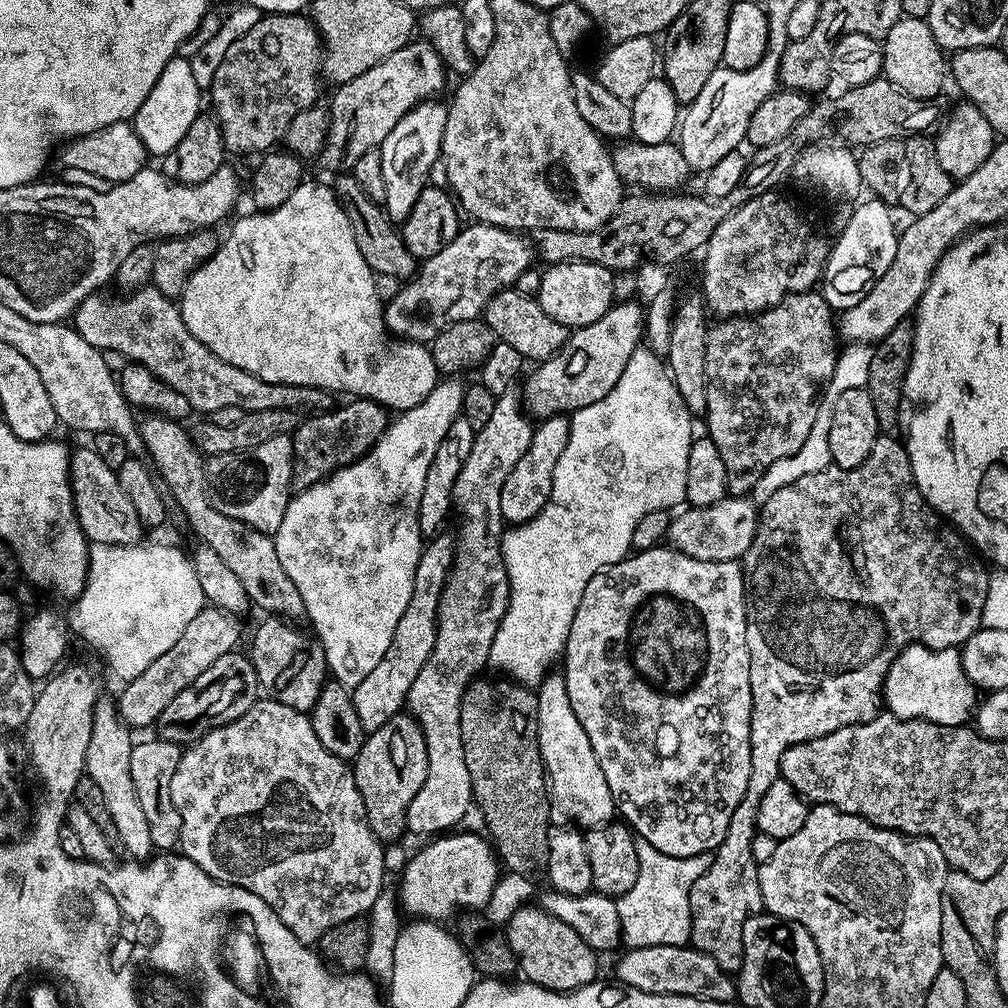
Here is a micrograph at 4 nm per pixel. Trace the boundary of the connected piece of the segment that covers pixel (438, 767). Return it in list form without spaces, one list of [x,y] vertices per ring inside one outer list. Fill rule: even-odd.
[[[509,390],[497,396],[494,414],[490,414],[490,422],[486,422],[486,426],[477,431],[474,446],[470,446],[470,455],[466,462],[462,462],[462,470],[454,482],[452,502],[455,515],[460,515],[460,525],[456,532],[454,531],[452,568],[448,571],[436,615],[434,650],[430,650],[426,666],[418,670],[418,678],[414,678],[414,686],[410,686],[406,701],[407,711],[416,719],[426,738],[428,755],[426,782],[422,782],[422,790],[414,794],[414,802],[410,802],[410,810],[406,814],[406,828],[409,833],[413,832],[416,836],[424,836],[423,838],[432,838],[455,829],[474,804],[470,770],[466,770],[466,754],[462,754],[462,694],[467,686],[483,673],[480,671],[489,667],[490,646],[494,646],[494,634],[498,634],[498,626],[508,609],[508,575],[500,549],[500,538],[506,531],[506,521],[502,514],[502,486],[510,470],[514,470],[518,458],[526,454],[526,446],[530,446],[533,431],[533,421],[522,407],[519,391]]]

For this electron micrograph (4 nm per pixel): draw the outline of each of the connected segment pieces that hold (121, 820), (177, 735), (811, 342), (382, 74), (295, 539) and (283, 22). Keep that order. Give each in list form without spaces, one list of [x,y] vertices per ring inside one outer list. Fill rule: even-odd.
[[[107,698],[97,700],[96,708],[92,711],[92,729],[89,745],[86,746],[84,771],[90,783],[102,790],[106,810],[110,810],[114,826],[118,826],[119,847],[132,855],[129,857],[144,862],[153,855],[154,849],[150,828],[146,826],[146,814],[142,814],[142,806],[138,806],[138,794],[134,794],[134,778],[130,778],[130,754],[134,743],[131,735],[133,733],[128,725],[120,719],[117,701]]]
[[[233,650],[222,654],[218,662],[213,662],[203,674],[198,674],[198,678],[194,678],[194,682],[190,682],[190,686],[186,686],[166,706],[156,723],[159,737],[187,746],[200,740],[211,727],[228,724],[241,717],[259,700],[260,691],[258,674],[245,653],[243,656],[240,650]]]
[[[819,291],[791,292],[782,302],[778,302],[772,308],[765,308],[759,314],[749,314],[746,316],[733,316],[721,319],[720,324],[713,323],[708,329],[706,338],[706,398],[708,399],[708,410],[706,421],[708,420],[707,435],[712,437],[714,446],[718,446],[718,454],[722,454],[722,462],[726,466],[726,482],[728,483],[728,496],[747,497],[751,493],[753,486],[760,479],[766,470],[779,459],[790,459],[796,452],[800,451],[802,444],[810,435],[811,426],[814,424],[815,415],[818,414],[822,389],[831,380],[834,374],[837,359],[836,340],[838,341],[838,328],[834,323],[834,310],[826,302],[826,298]],[[744,400],[764,400],[764,420],[760,417],[760,412],[756,408],[747,408]]]
[[[420,38],[390,54],[390,58],[378,62],[378,66],[370,66],[366,74],[358,74],[358,78],[339,85],[333,91],[336,93],[330,103],[328,137],[320,151],[319,163],[324,163],[332,174],[347,173],[356,165],[358,158],[362,158],[362,154],[379,149],[386,134],[398,126],[401,118],[414,105],[441,95],[444,74],[446,67],[439,53],[431,42]]]
[[[441,379],[418,406],[399,413],[389,423],[382,438],[365,456],[331,472],[322,482],[296,492],[289,499],[286,514],[282,514],[282,526],[274,534],[278,562],[290,574],[290,582],[298,586],[304,612],[312,619],[311,631],[324,648],[329,673],[346,689],[358,687],[362,678],[382,662],[382,654],[386,654],[394,630],[398,630],[398,618],[402,618],[406,602],[410,602],[422,547],[420,503],[422,490],[426,490],[426,470],[430,470],[446,430],[461,419],[466,384],[460,380],[463,379]]]
[[[304,14],[261,15],[251,30],[232,43],[214,73],[211,111],[222,130],[224,147],[232,152],[263,154],[283,141],[294,114],[317,103],[322,85],[320,32]]]

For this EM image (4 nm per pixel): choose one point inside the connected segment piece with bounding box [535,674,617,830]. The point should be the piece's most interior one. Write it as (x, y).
(577, 793)

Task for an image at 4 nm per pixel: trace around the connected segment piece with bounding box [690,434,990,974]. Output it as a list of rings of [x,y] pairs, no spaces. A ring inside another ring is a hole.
[[[892,434],[877,436],[874,450],[870,450],[870,454],[866,458],[866,462],[862,462],[862,466],[857,468],[829,466],[818,470],[817,473],[806,474],[805,477],[798,478],[796,482],[784,486],[777,493],[771,495],[770,500],[766,501],[759,509],[754,542],[750,542],[750,550],[746,550],[746,554],[742,557],[742,567],[748,605],[746,642],[750,654],[750,690],[752,691],[750,782],[746,786],[746,794],[742,794],[742,802],[738,802],[738,806],[734,806],[734,814],[730,818],[726,838],[722,838],[722,842],[712,853],[712,861],[706,874],[702,874],[702,878],[698,878],[698,882],[694,882],[694,886],[690,890],[691,947],[714,958],[714,962],[718,962],[718,966],[722,966],[722,970],[729,974],[739,973],[744,961],[744,923],[751,916],[759,916],[765,911],[762,890],[758,882],[760,865],[756,863],[752,847],[757,834],[758,805],[762,802],[762,794],[766,794],[766,790],[770,790],[773,782],[781,779],[780,759],[782,754],[786,754],[786,750],[790,750],[790,746],[810,742],[814,738],[830,734],[842,726],[873,720],[882,708],[884,675],[890,670],[897,654],[909,644],[924,644],[927,648],[955,649],[964,645],[982,627],[980,619],[982,610],[986,606],[990,575],[989,569],[984,569],[985,561],[977,555],[972,545],[922,498],[922,494],[914,482],[908,451],[904,449],[903,443]]]

